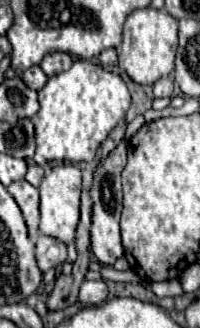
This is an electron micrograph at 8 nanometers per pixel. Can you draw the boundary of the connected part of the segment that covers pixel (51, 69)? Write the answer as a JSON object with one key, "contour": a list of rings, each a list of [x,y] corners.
{"contour":[[[49,53],[41,61],[41,69],[45,71],[47,77],[51,77],[51,75],[57,75],[57,73],[65,71],[67,67],[71,67],[71,63],[73,61],[71,61],[71,57],[67,53]]]}

